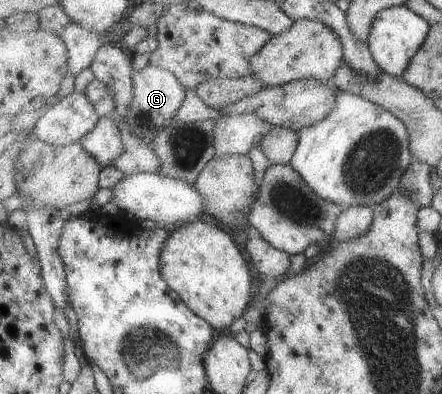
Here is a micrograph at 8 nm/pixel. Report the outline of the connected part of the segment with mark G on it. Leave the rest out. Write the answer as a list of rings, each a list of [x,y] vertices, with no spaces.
[[[152,64],[140,72],[133,70],[131,75],[134,82],[134,100],[130,104],[127,122],[131,126],[131,132],[142,137],[144,142],[151,144],[156,134],[160,132],[160,128],[168,120],[175,118],[179,108],[182,108],[186,100],[186,86],[180,82],[180,78],[174,72],[160,66],[152,66]]]

